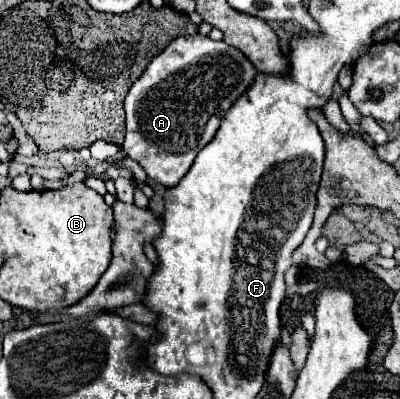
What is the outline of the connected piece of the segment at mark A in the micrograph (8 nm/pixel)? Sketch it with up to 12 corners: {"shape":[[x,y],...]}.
{"shape":[[179,37],[125,97],[123,151],[175,187],[255,79]]}

